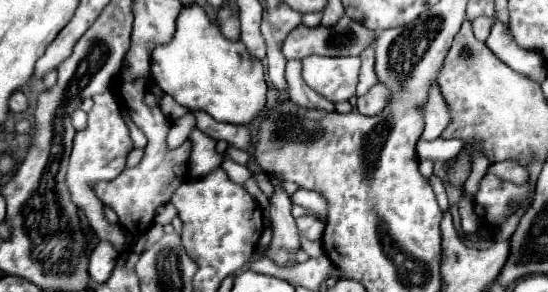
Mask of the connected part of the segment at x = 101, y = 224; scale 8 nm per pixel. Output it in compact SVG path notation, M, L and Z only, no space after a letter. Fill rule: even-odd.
M110 91L102 93L102 95L94 95L94 107L88 113L88 125L84 131L78 131L74 137L74 149L70 155L70 165L68 165L68 175L66 175L66 183L70 187L70 195L72 201L84 211L84 215L88 217L92 229L96 231L96 235L100 239L108 239L114 243L114 247L122 253L128 247L130 241L130 233L126 229L122 229L120 225L110 225L104 219L102 213L102 201L96 199L92 185L98 181L110 181L114 177L118 177L124 167L126 167L126 155L132 149L132 139L128 133L126 123L120 117L120 105L118 105L118 97Z

